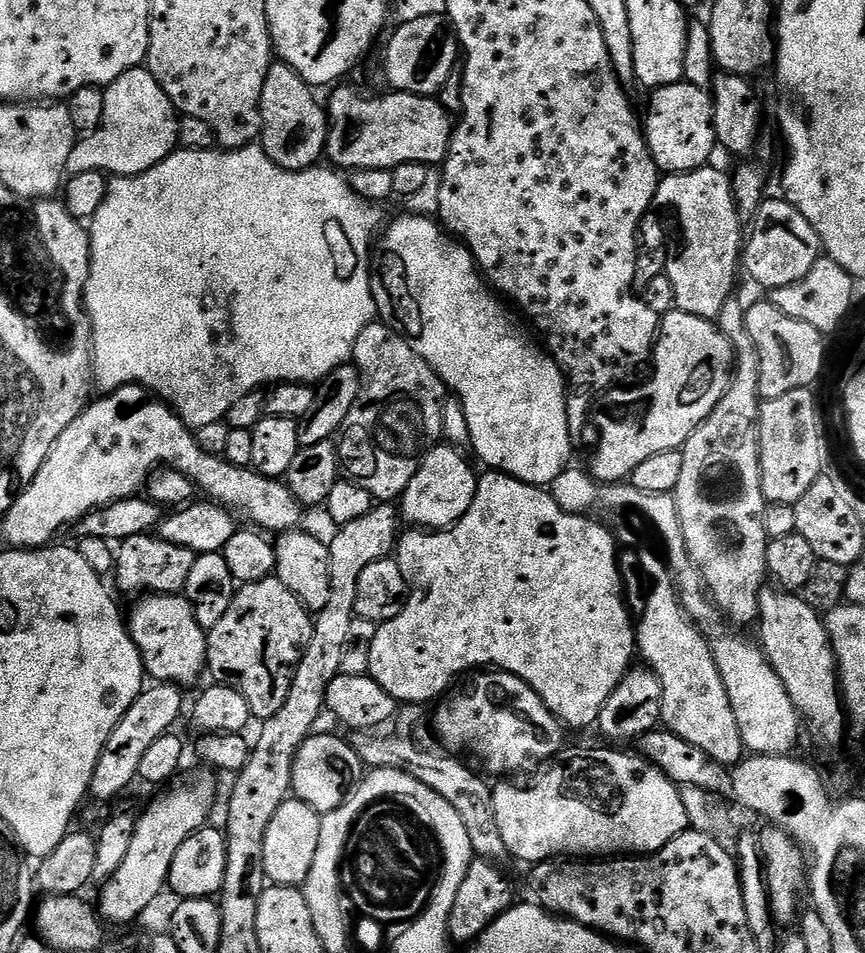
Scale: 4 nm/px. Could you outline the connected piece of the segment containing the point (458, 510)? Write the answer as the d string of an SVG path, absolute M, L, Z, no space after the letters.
M440 442L420 459L420 468L414 478L410 478L410 486L406 486L404 495L398 500L398 512L405 525L416 530L443 530L452 527L462 519L466 510L470 510L478 472L460 452L463 451L459 447Z

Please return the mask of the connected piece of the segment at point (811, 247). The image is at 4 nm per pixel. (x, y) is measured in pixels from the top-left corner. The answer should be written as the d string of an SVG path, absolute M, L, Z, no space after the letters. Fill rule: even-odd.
M765 199L756 215L751 217L752 233L747 233L742 244L742 268L756 284L761 284L765 290L790 286L810 270L814 270L814 262L818 262L822 255L822 245L814 226L810 226L794 205L787 199Z

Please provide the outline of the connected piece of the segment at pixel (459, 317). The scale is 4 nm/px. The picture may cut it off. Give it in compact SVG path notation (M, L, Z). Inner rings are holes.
M407 214L400 216L388 229L383 229L380 240L380 265L375 265L374 279L372 281L372 293L376 299L376 310L379 319L388 327L393 328L422 358L440 375L449 389L454 391L455 399L459 400L462 410L466 414L466 426L470 426L470 448L480 455L480 460L489 469L504 472L508 476L518 478L527 484L537 486L551 486L554 478L562 474L564 468L569 467L572 456L572 440L574 433L568 429L568 415L566 414L566 398L568 397L568 385L563 368L556 365L556 361L539 343L531 344L524 337L524 332L512 321L510 313L504 309L505 301L499 295L494 294L493 289L486 283L481 271L476 267L476 259L472 256L472 251L468 245L461 244L455 236L449 234L435 219L429 218L424 214Z

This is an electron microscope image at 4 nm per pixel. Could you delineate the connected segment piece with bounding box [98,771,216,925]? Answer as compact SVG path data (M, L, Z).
M196 772L181 784L173 783L165 796L158 797L144 813L139 813L136 832L122 866L118 866L118 870L114 870L112 877L99 889L98 912L109 925L128 924L138 919L159 898L160 891L165 891L168 883L170 862L174 862L178 846L209 823L208 815L216 800L216 780L211 776L213 773L208 772Z

